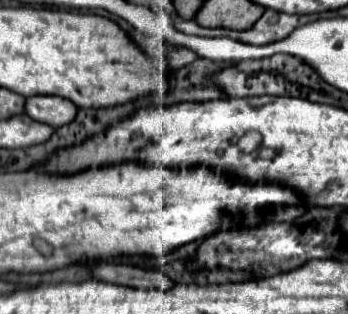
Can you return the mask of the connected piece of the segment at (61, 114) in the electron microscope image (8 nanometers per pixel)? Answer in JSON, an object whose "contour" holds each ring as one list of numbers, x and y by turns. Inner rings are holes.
{"contour":[[30,96,26,98,24,112,36,120,44,122,48,126,64,126,74,120,76,116,76,106,60,96]]}

